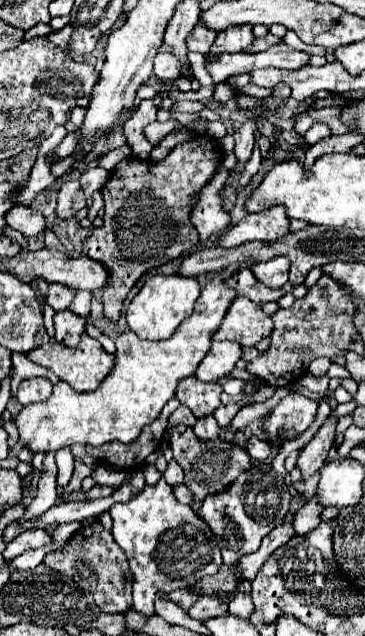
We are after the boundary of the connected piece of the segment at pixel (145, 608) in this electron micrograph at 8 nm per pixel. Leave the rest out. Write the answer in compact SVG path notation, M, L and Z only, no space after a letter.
M160 478L154 486L146 484L128 502L124 502L124 504L118 502L108 512L114 522L112 536L114 536L116 544L124 550L124 554L130 562L130 570L134 574L134 608L142 614L154 614L154 596L158 592L168 594L176 588L194 586L204 576L216 574L222 566L220 548L216 544L212 530L208 530L208 524L200 516L196 516L196 512L190 510L190 506L184 506L176 500L172 486L168 486L168 482L164 478Z

